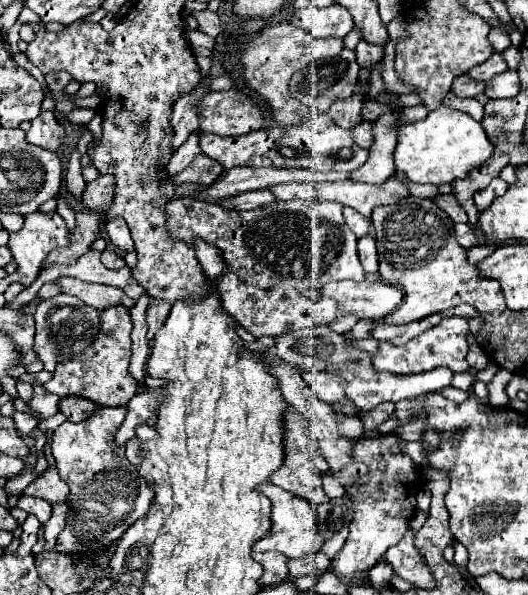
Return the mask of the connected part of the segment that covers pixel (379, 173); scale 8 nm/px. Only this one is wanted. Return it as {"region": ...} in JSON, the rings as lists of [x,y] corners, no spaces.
{"region":[[[392,112],[392,114],[380,116],[374,122],[374,144],[370,146],[370,156],[362,168],[350,174],[348,180],[380,186],[396,172],[394,156],[392,156],[394,146],[398,142],[396,118],[398,118],[398,112]]]}

